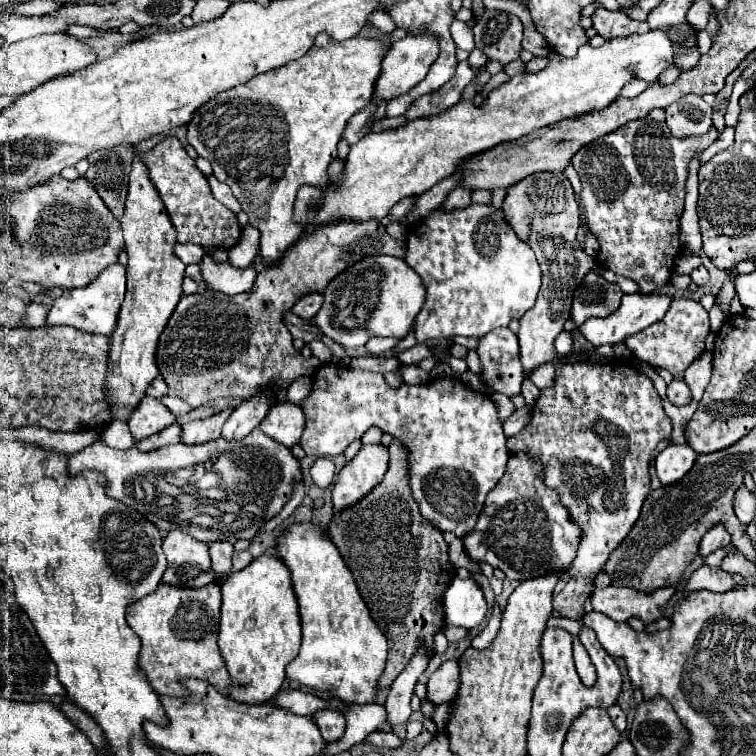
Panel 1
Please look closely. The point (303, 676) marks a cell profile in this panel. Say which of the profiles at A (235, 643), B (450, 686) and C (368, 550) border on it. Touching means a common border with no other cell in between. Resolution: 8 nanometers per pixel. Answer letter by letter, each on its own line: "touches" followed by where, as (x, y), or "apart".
A: touches (298, 610)
B: apart
C: touches (364, 602)

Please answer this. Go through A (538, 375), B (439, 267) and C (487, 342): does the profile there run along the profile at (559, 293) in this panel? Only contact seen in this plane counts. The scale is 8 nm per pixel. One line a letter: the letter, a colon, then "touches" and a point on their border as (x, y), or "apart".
A: touches (540, 366)
B: touches (534, 254)
C: touches (519, 356)

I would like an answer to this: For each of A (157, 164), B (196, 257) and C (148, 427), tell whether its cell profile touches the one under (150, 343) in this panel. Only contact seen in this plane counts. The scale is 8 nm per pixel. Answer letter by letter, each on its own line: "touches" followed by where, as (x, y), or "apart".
A: touches (160, 197)
B: touches (177, 256)
C: touches (134, 407)

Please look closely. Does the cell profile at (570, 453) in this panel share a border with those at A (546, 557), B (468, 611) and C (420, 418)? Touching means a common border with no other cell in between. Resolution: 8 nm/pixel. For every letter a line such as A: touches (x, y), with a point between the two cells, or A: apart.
A: touches (558, 500)
B: apart
C: touches (506, 446)

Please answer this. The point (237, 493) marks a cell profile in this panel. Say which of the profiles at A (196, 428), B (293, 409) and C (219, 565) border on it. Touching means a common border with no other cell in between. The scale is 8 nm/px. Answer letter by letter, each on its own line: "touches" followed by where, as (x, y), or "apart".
A: touches (199, 444)
B: touches (273, 438)
C: touches (222, 539)

